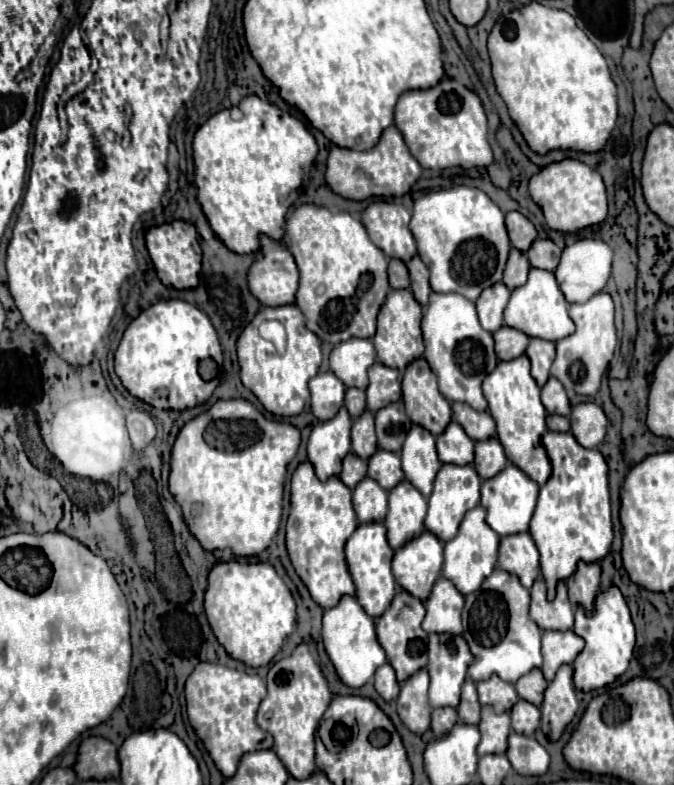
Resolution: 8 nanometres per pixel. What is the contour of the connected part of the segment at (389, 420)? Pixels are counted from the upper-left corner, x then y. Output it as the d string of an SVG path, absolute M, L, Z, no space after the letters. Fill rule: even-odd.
M402 402L388 404L386 408L380 408L376 412L376 434L378 434L378 446L384 450L398 452L404 444L404 438L410 430L412 422L404 412Z

